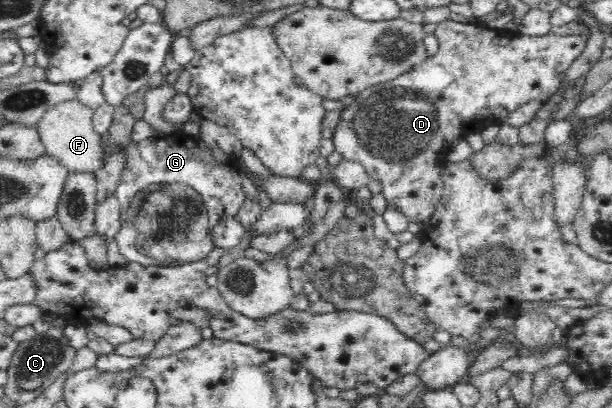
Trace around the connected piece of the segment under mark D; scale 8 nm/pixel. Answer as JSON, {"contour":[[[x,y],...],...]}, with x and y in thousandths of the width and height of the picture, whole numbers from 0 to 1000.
{"contour":[[[732,47],[716,59],[711,74],[711,86],[717,96],[716,125],[703,137],[693,154],[678,159],[672,172],[660,176],[657,184],[639,194],[626,206],[606,211],[595,218],[593,225],[578,233],[578,248],[572,257],[562,262],[557,272],[556,301],[549,309],[544,326],[544,353],[547,370],[562,382],[562,392],[585,395],[596,409],[603,444],[618,441],[623,453],[623,471],[626,473],[634,500],[644,500],[673,547],[694,544],[708,529],[712,517],[712,505],[721,495],[724,480],[724,434],[722,422],[725,404],[730,397],[734,355],[750,333],[765,333],[770,324],[786,324],[791,314],[801,311],[820,292],[828,289],[833,277],[843,272],[850,257],[866,252],[868,248],[879,248],[884,255],[892,252],[907,233],[918,208],[918,199],[925,194],[925,174],[935,164],[935,154],[954,130],[958,100],[938,100],[948,96],[948,86],[905,86],[902,78],[889,83],[887,88],[864,88],[851,83],[848,76],[799,71],[796,64],[784,56],[761,59],[745,56]]]}

